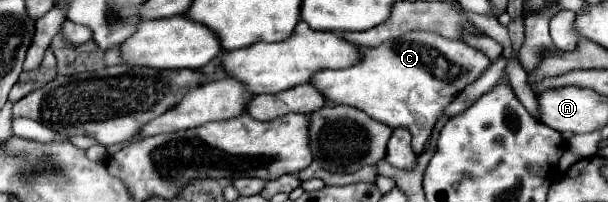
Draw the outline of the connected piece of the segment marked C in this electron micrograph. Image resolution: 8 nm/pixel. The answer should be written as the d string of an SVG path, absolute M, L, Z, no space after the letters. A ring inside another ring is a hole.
M413 30L395 40L385 40L377 48L361 46L357 64L343 70L319 70L309 82L333 104L359 108L373 120L385 122L391 128L409 128L413 152L419 156L443 108L457 92L475 82L489 64L491 60L481 50L461 40L447 40L433 32Z

